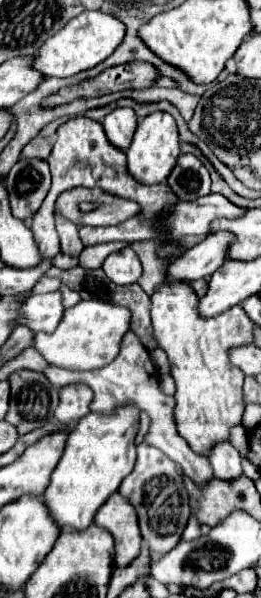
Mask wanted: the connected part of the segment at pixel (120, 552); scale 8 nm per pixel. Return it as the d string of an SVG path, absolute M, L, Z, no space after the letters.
M115 492L97 512L95 524L109 530L115 540L115 566L127 568L141 552L141 534L133 506Z

